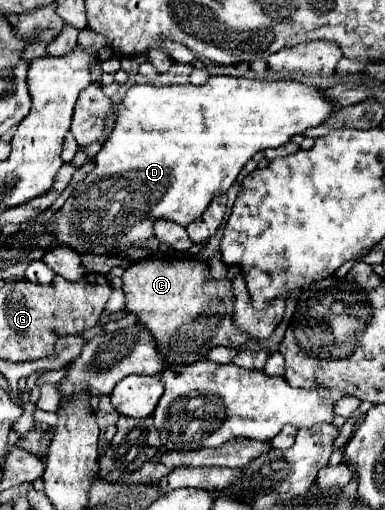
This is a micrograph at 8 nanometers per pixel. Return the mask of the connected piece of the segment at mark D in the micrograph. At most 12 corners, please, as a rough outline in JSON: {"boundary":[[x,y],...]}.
{"boundary":[[281,79],[133,85],[49,227],[111,253],[337,105]]}

